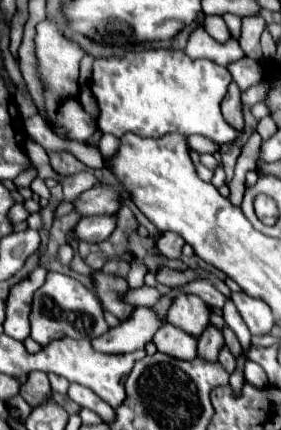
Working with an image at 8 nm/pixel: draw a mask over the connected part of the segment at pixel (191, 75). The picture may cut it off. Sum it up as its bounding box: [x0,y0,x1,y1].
[90,47,240,145]

